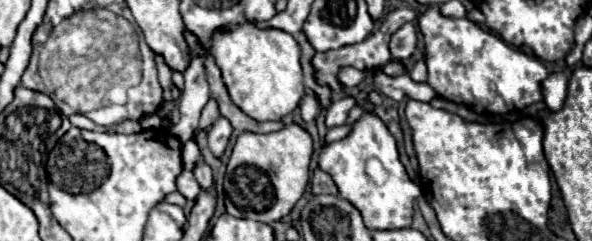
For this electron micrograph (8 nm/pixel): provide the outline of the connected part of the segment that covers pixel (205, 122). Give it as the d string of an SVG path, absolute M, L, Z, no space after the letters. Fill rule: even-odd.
M210 98L210 102L206 104L202 118L200 118L197 130L203 130L213 125L213 123L220 117L218 104L214 98Z

